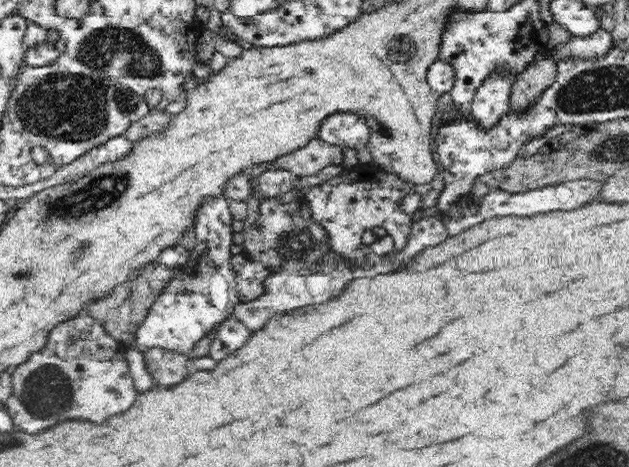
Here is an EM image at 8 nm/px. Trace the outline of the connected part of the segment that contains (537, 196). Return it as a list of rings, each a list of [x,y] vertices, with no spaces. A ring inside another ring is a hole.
[[[590,177],[568,179],[559,183],[538,187],[537,189],[527,190],[525,193],[510,194],[509,192],[493,188],[480,199],[473,194],[459,197],[454,206],[448,210],[442,219],[445,221],[445,227],[449,235],[454,236],[468,227],[494,217],[510,215],[531,217],[535,214],[548,212],[548,210],[574,210],[574,208],[580,208],[589,203],[590,200],[594,200],[594,198],[600,198],[602,188],[604,188],[604,181],[591,179]]]

